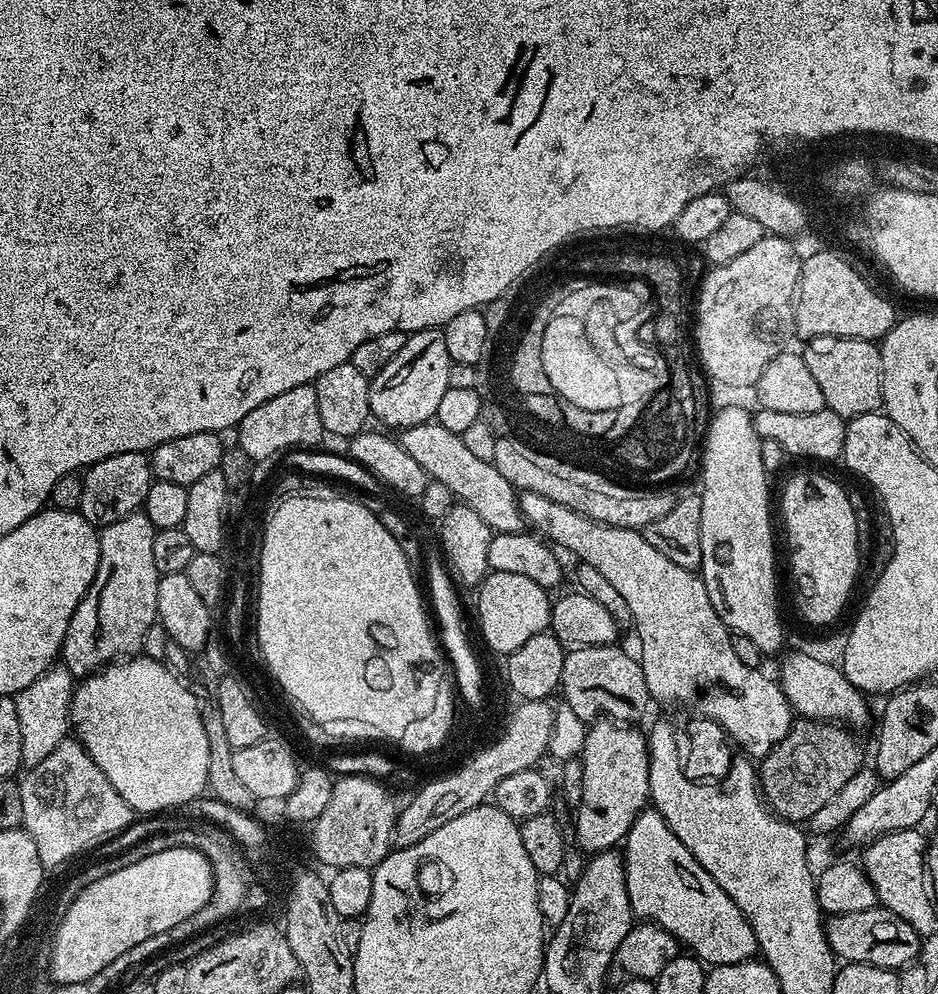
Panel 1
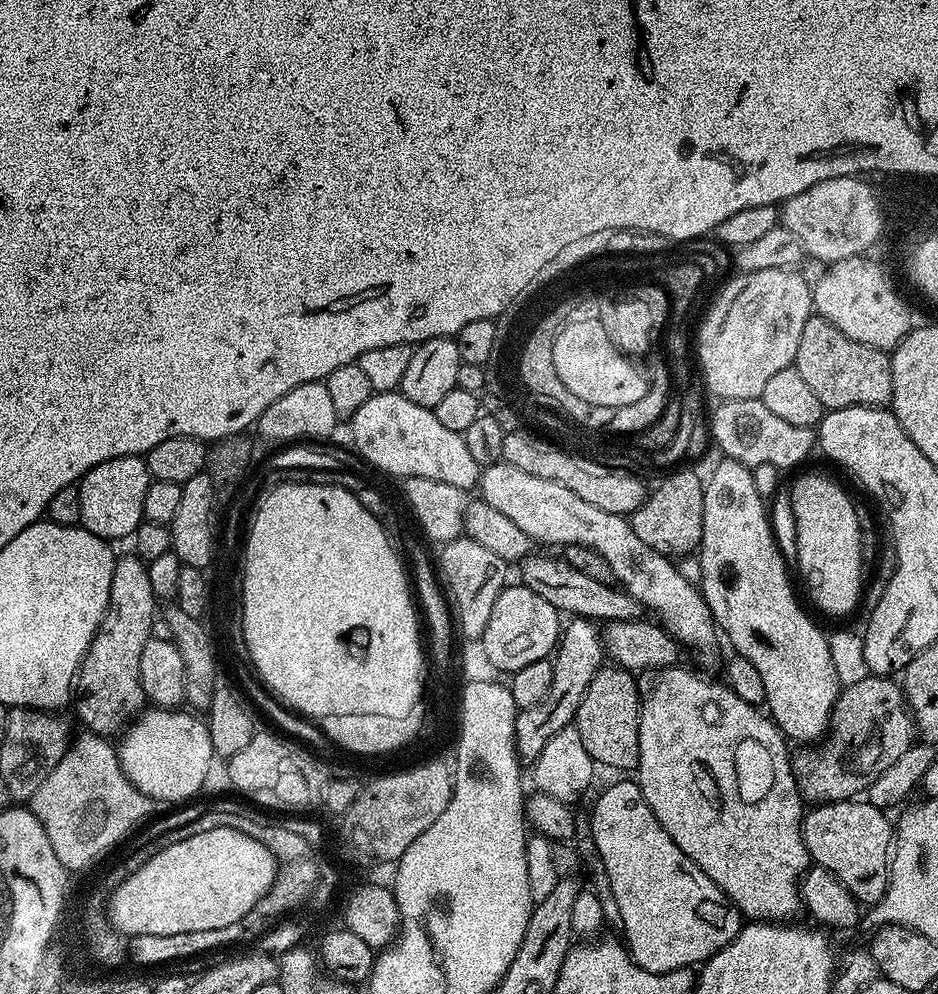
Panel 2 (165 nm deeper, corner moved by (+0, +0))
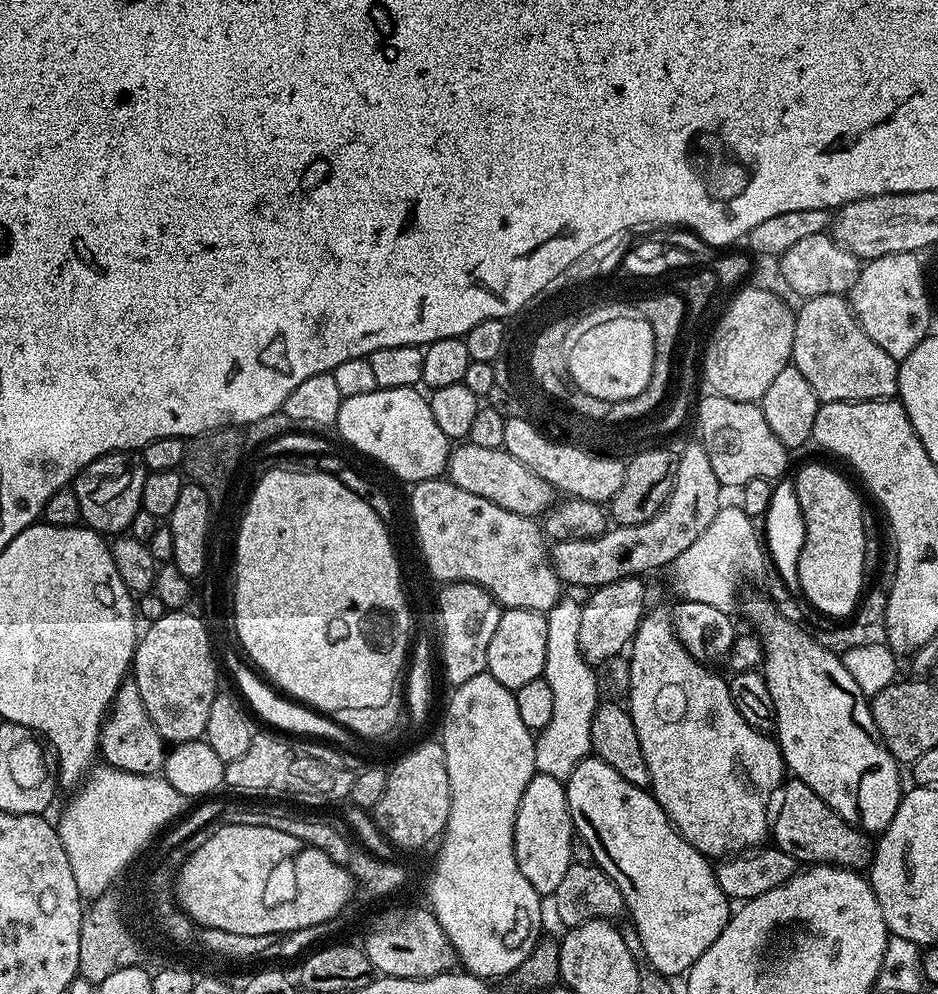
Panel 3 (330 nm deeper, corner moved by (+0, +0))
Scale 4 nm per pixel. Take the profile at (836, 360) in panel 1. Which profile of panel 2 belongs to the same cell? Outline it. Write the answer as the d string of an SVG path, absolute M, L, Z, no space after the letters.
M812 315L806 326L802 326L794 366L825 409L882 408L892 403L894 378L889 353L846 338L842 330L818 315Z

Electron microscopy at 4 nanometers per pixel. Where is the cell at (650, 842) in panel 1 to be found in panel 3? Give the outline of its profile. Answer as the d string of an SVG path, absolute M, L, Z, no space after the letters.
M595 754L588 755L578 762L578 766L574 766L566 787L575 835L593 851L596 867L612 879L614 886L618 886L627 915L632 915L630 923L641 939L646 961L663 976L683 977L692 969L694 962L698 962L698 958L714 946L730 915L730 901L722 886L718 886L716 870L709 857L694 850L694 846L682 838L648 788L626 782L614 766L602 762Z

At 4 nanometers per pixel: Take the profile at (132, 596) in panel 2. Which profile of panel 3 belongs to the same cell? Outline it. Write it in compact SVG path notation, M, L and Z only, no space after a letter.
M131 678L121 682L118 694L114 694L112 707L100 728L98 752L103 763L118 770L126 770L130 774L155 776L163 769L166 742L158 734L154 722L150 722L150 714L146 714L146 706L142 706L142 694L138 694L136 681Z

